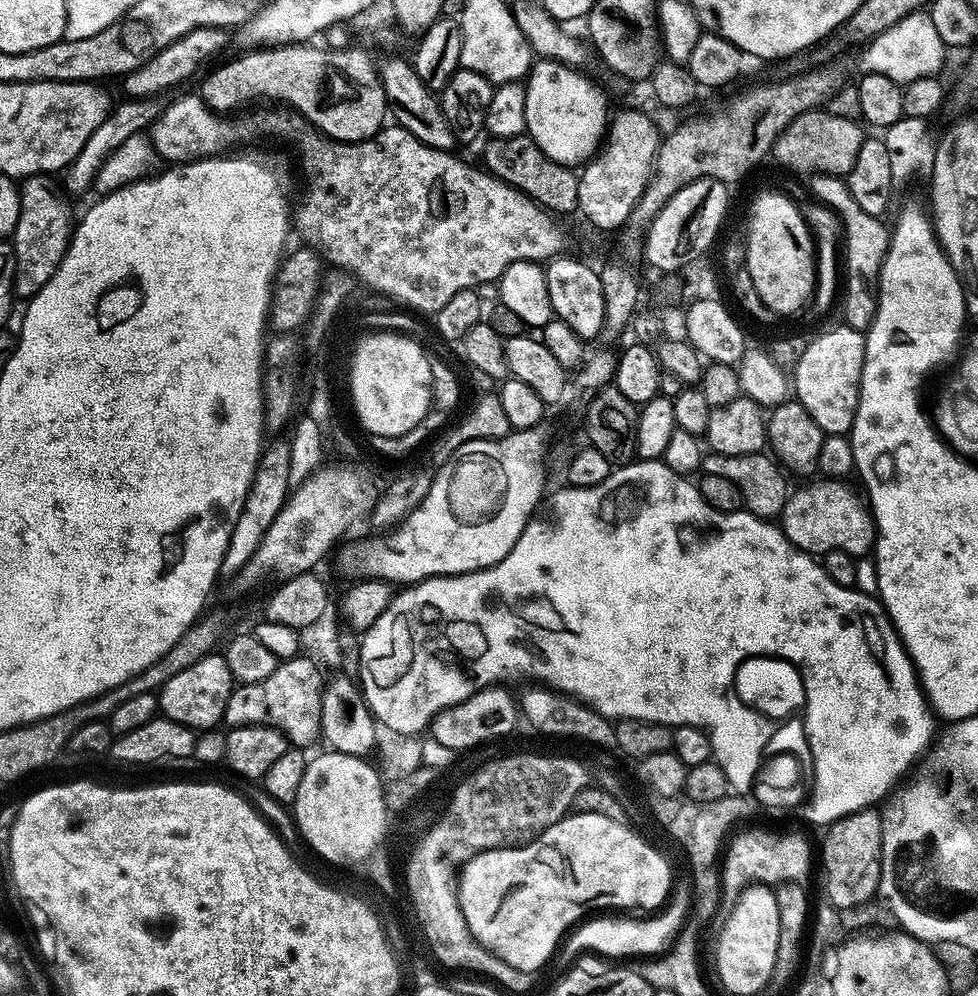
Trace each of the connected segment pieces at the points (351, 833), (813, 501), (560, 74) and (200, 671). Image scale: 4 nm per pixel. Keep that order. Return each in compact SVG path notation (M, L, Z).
M324 750L305 766L298 794L290 805L296 815L299 837L309 839L320 852L334 860L355 859L375 844L384 824L385 785L375 767L362 756Z
M816 478L805 484L805 488L789 495L782 513L782 527L789 542L813 554L842 550L857 558L867 557L873 551L877 531L865 497L844 480Z
M543 58L537 59L532 65L531 72L526 77L526 87L524 93L526 94L526 132L531 136L532 140L537 144L542 151L544 151L550 159L559 164L567 164L569 166L583 166L587 164L600 152L602 148L602 141L605 139L606 133L610 125L610 112L608 114L608 100L604 97L604 92L591 80L588 76L583 76L580 73L579 67L571 64L560 64L556 60L546 60Z
M223 655L203 656L194 662L194 666L186 666L186 670L174 674L174 678L163 684L158 690L158 708L163 719L173 720L193 730L212 730L224 719L226 702L230 702L233 687L230 666Z

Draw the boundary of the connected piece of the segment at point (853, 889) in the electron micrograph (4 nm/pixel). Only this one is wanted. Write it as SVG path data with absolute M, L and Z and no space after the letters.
M875 807L863 808L854 814L844 816L841 820L835 820L834 823L827 825L824 836L824 876L828 881L825 882L826 899L836 908L849 908L850 906L858 906L859 904L867 904L877 895L878 885L880 883L880 851L882 850L882 822L880 821L880 812Z

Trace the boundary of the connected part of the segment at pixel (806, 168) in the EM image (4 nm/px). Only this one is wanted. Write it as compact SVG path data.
M813 110L794 118L794 122L782 130L770 156L792 172L844 178L854 166L854 158L858 158L858 150L866 138L863 130L857 121L850 118L834 118L834 114L826 110Z

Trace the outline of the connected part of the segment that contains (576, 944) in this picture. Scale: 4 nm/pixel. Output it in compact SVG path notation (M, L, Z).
M675 881L665 906L652 918L636 920L634 918L593 918L583 921L567 935L554 957L554 964L560 970L570 968L577 960L576 956L584 950L592 950L604 956L622 958L624 956L653 956L663 953L683 928L692 904L693 888L691 881Z

